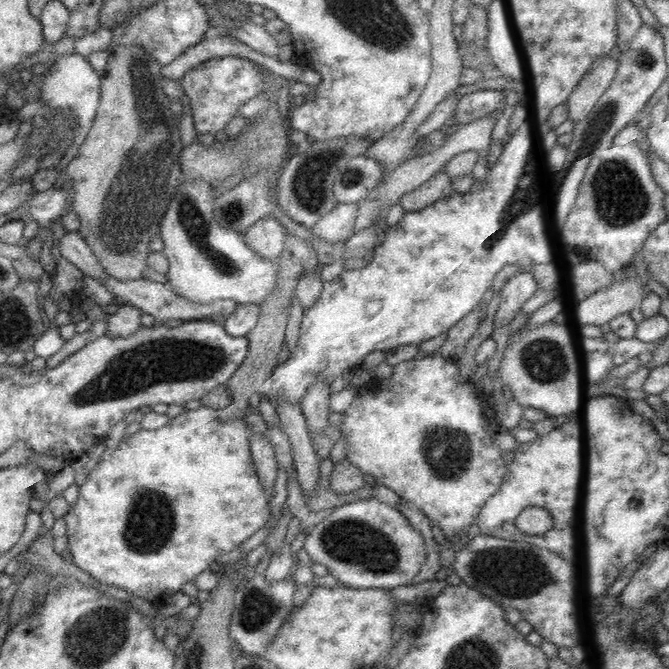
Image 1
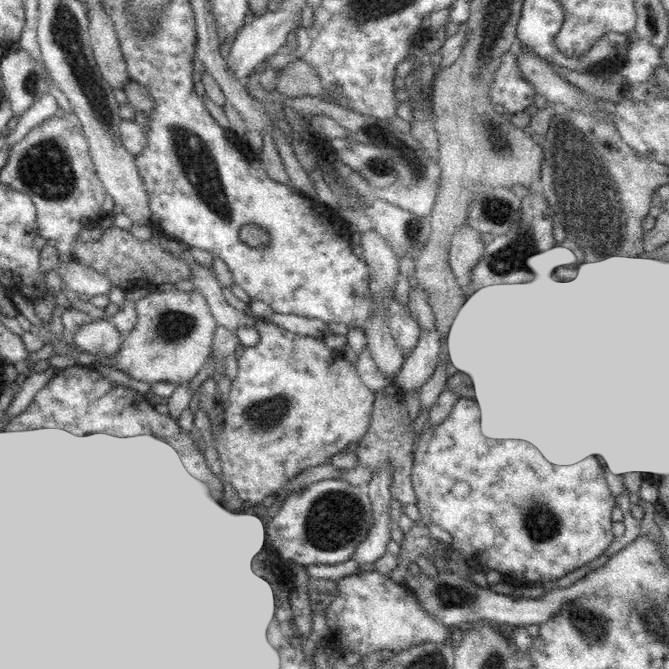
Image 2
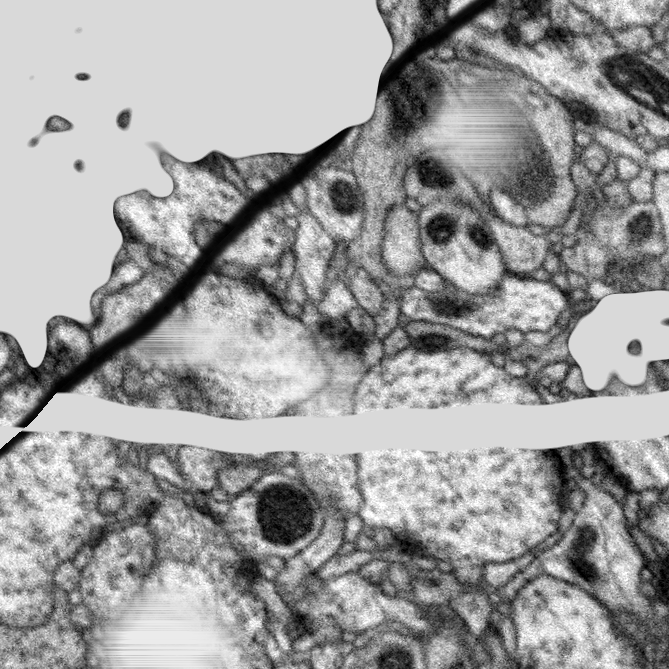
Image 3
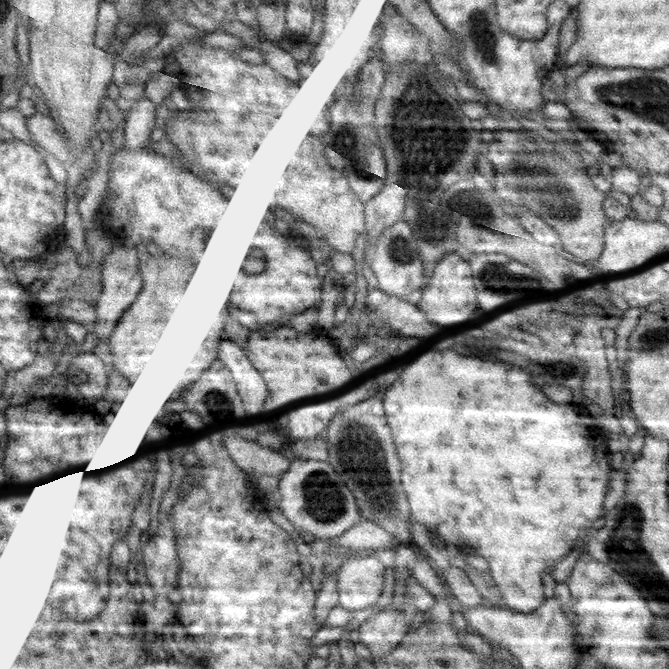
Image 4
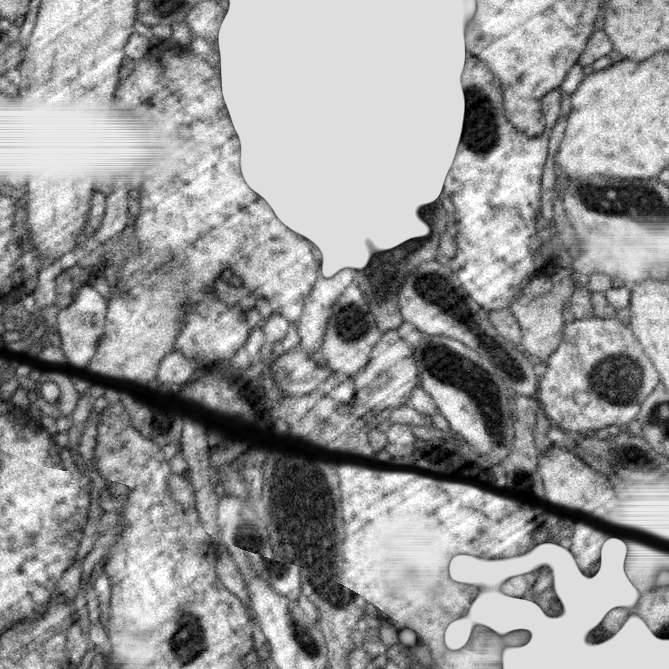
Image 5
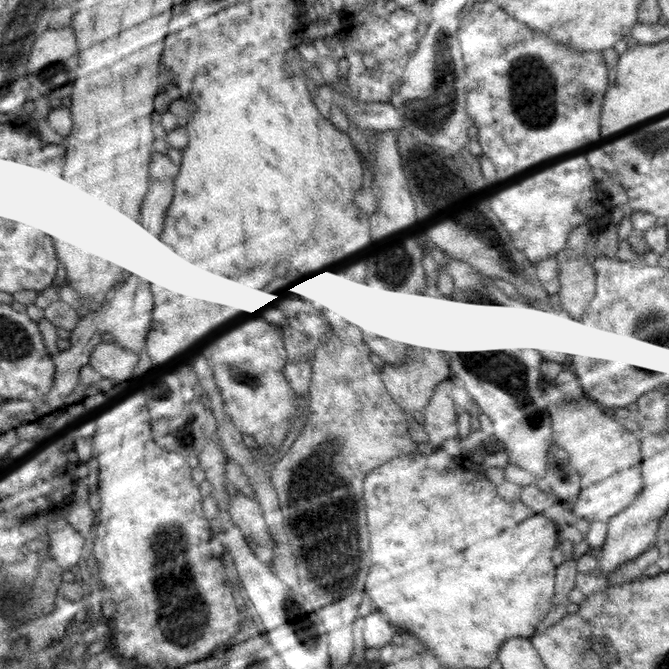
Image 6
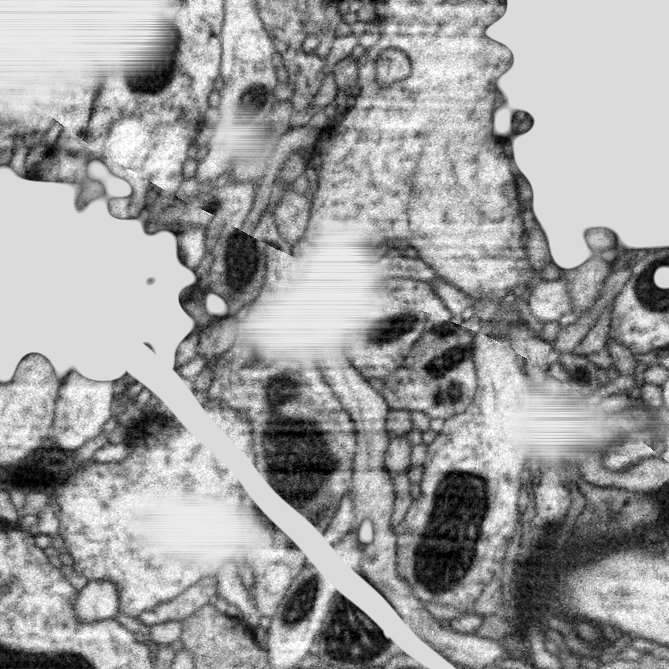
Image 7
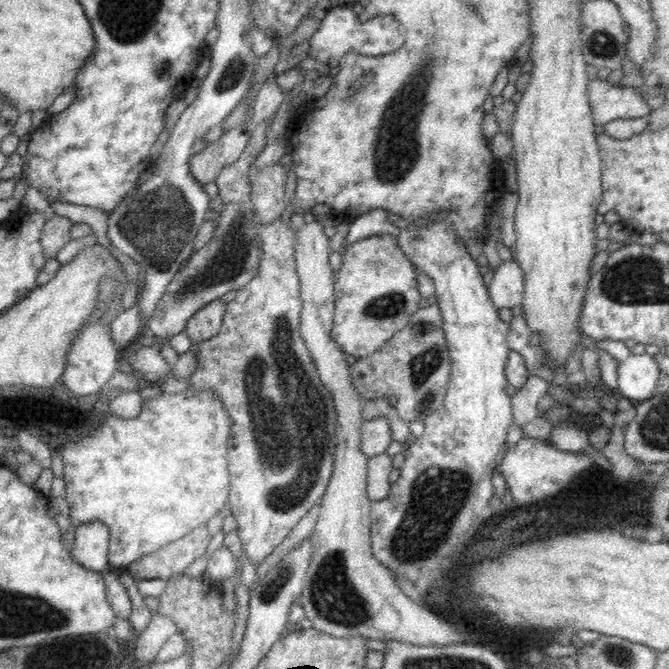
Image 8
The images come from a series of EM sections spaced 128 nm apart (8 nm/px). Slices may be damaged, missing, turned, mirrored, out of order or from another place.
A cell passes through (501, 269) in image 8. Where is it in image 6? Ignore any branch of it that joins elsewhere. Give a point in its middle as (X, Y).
(108, 360)

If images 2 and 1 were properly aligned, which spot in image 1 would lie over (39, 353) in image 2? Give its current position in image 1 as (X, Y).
(636, 386)

